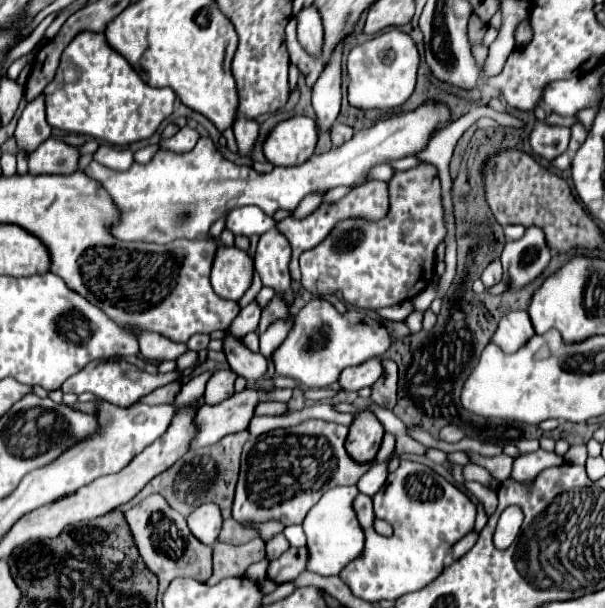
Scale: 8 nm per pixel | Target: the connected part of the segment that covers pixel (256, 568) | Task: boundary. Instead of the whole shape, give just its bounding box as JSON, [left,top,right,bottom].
[245,557,269,581]

